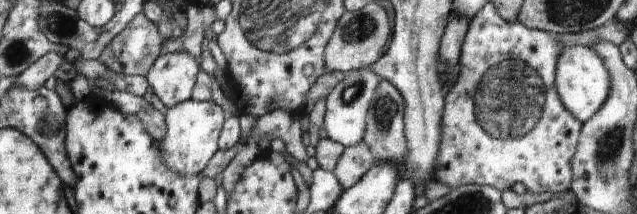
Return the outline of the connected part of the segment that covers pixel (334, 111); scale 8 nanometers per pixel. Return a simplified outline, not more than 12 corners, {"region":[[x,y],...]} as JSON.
{"region":[[369,67],[345,73],[325,97],[333,142],[362,141],[380,78]]}

